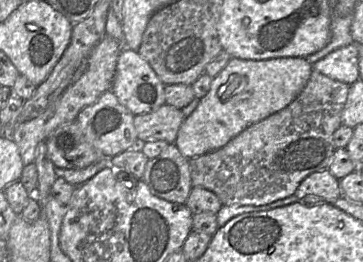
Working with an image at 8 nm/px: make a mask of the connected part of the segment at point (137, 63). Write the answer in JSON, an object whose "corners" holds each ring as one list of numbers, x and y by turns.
{"corners":[[121,50,111,90,134,116,153,112,164,105,165,86,137,51]]}

